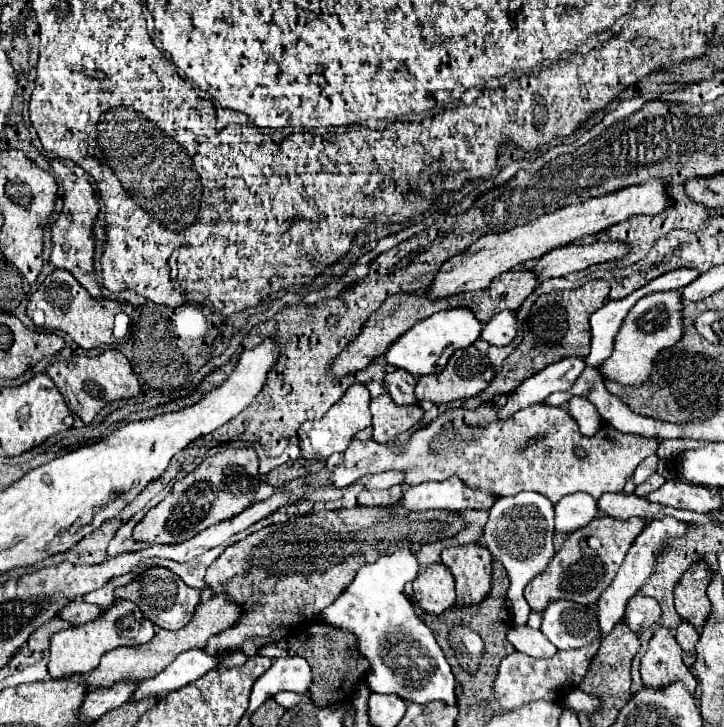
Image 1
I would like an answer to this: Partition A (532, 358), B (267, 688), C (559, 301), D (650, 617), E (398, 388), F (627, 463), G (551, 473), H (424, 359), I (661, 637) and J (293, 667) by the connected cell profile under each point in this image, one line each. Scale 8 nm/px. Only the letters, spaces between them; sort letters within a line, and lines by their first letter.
A C
B J
D
E
F G
H
I

